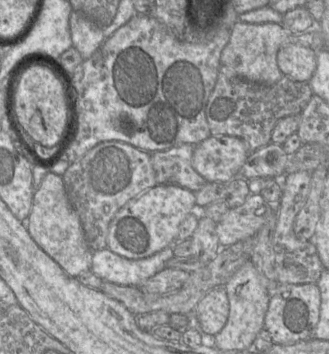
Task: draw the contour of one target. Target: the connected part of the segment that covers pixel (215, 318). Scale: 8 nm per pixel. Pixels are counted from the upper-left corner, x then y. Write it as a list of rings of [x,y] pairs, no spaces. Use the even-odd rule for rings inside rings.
[[[224,286],[210,290],[196,305],[193,311],[202,330],[214,337],[227,323],[230,306]]]

